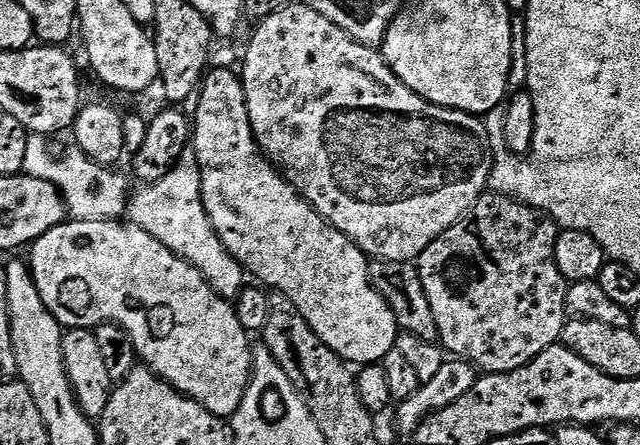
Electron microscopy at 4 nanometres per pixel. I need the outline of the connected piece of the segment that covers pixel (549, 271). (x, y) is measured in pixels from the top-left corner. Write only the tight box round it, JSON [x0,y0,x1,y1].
[417,191,568,374]

